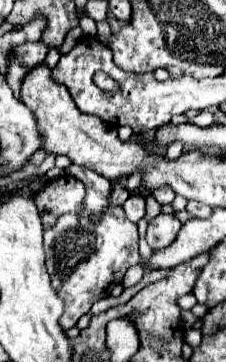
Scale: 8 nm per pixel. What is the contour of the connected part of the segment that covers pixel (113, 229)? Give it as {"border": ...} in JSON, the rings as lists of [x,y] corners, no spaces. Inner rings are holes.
{"border":[[[75,163],[69,165],[67,173],[85,183],[87,197],[83,201],[85,207],[81,213],[61,215],[59,225],[45,231],[45,253],[47,269],[51,273],[51,285],[53,289],[57,289],[57,293],[61,293],[65,301],[65,313],[61,317],[63,329],[71,329],[97,299],[109,295],[109,287],[113,283],[119,283],[129,267],[141,261],[137,251],[137,225],[125,217],[121,207],[111,207],[107,203],[111,181],[107,177],[101,177],[93,169]],[[91,213],[101,213],[101,221],[97,225],[89,223]]]}

